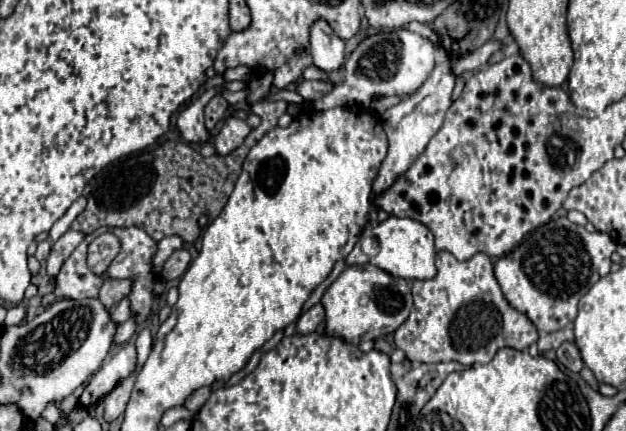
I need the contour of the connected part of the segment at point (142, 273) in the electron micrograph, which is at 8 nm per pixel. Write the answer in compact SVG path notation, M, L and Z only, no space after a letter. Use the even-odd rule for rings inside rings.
M113 227L109 231L113 231L121 239L121 251L113 259L113 263L109 265L105 275L113 277L113 279L131 279L131 283L133 283L131 285L131 293L127 295L127 299L131 301L131 315L137 319L137 323L143 323L149 317L151 307L153 307L153 299L155 299L155 291L153 289L155 289L157 275L153 273L151 259L157 253L157 241L153 241L153 237L149 237L139 227Z

